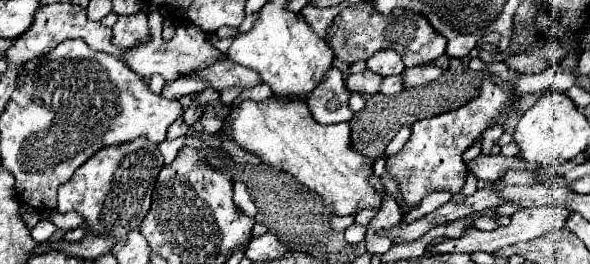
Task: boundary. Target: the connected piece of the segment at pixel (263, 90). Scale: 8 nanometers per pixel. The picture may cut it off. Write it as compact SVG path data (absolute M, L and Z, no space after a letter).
M266 83L258 84L257 86L244 90L234 101L234 104L237 105L240 101L244 99L252 99L254 101L263 101L268 97L272 96L273 93Z

